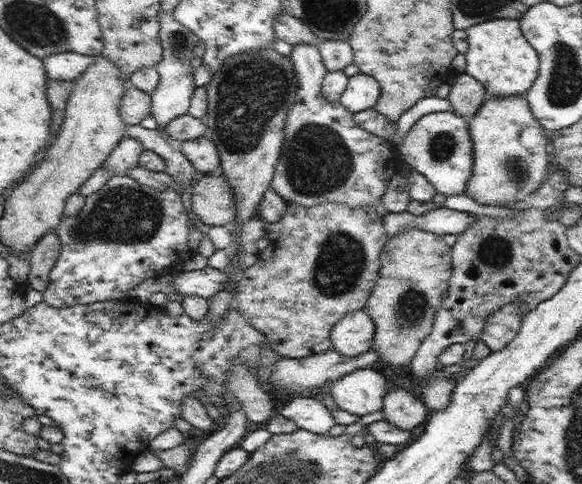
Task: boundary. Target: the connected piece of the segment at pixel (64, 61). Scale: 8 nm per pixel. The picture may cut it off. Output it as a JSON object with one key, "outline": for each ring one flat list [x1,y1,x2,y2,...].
{"outline":[[66,51,48,55,42,62,48,79,73,82,94,62,94,56]]}

